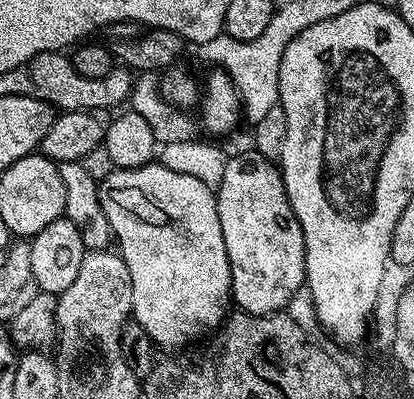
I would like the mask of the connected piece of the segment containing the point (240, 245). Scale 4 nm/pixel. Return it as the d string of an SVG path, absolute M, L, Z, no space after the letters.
M254 150L243 152L240 156L232 155L225 166L225 178L221 178L217 189L217 214L221 218L221 234L225 234L225 250L229 258L229 266L231 267L231 296L239 303L238 307L245 312L252 312L254 316L269 316L279 314L286 309L290 299L293 298L299 287L305 284L307 271L305 270L305 238L301 234L301 222L297 222L297 218L293 214L293 206L289 202L289 198L285 194L285 182L283 181L283 173L272 161Z

